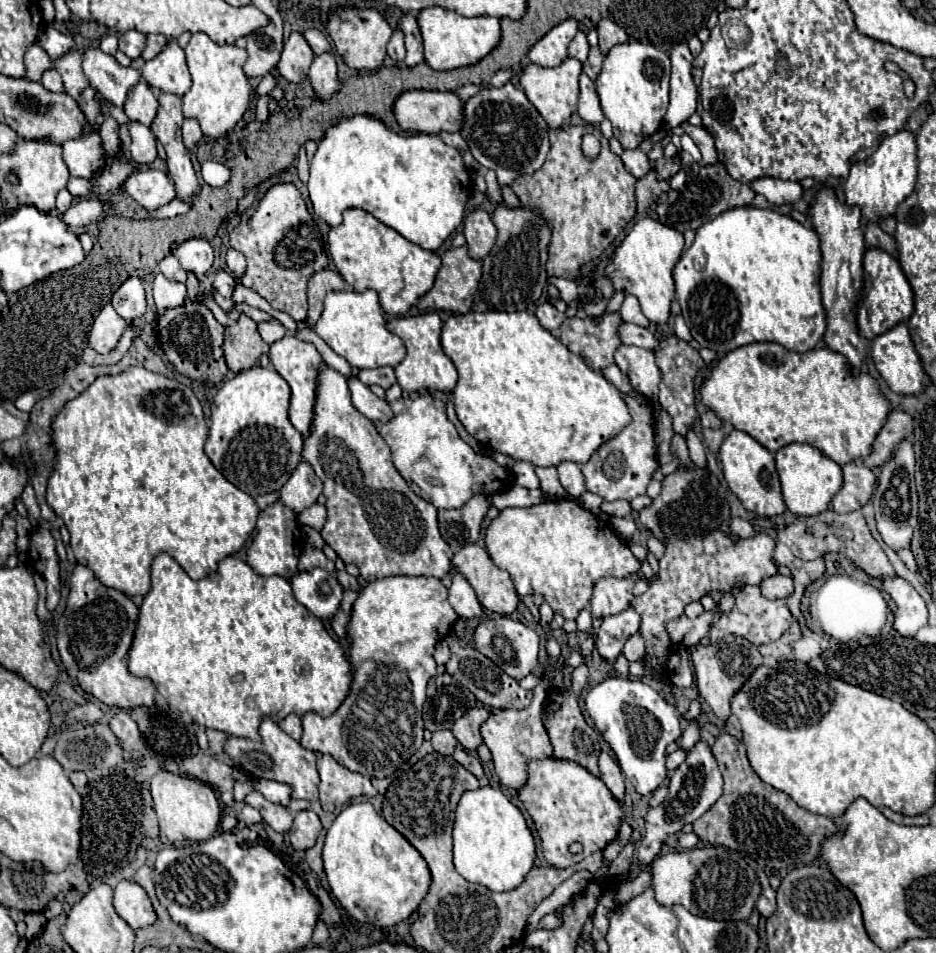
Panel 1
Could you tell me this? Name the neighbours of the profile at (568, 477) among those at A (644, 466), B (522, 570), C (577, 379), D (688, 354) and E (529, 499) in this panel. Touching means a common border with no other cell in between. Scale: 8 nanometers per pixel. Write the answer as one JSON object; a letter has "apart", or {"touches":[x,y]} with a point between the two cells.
{"A":{"touches":[584,476]},"B":{"touches":[572,498]},"C":{"touches":[568,460]},"D":"apart","E":"apart"}

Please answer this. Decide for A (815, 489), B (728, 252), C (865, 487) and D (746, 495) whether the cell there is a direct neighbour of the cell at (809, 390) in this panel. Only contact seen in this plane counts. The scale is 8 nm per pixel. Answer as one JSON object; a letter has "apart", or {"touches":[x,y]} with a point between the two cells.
{"A":{"touches":[812,446]},"B":{"touches":[772,342]},"C":{"touches":[851,462]},"D":{"touches":[755,439]}}

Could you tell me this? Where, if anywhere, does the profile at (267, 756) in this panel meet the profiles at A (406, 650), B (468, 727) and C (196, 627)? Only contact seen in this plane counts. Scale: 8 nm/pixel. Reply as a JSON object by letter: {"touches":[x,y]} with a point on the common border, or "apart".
{"A":{"touches":[307,748]},"B":"apart","C":{"touches":[258,730]}}

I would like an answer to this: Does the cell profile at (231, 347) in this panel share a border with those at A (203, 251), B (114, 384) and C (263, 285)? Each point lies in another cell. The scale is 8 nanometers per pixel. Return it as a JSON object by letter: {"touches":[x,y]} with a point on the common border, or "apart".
{"A":"apart","B":"apart","C":"apart"}

